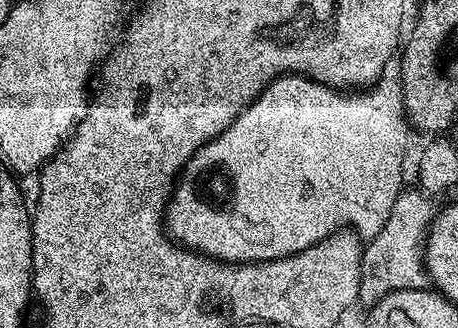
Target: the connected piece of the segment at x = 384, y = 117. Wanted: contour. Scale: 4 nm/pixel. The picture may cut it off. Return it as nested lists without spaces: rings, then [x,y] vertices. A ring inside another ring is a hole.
[[[389,66],[389,74],[385,74],[385,82],[381,82],[381,90],[365,92],[365,97],[337,98],[337,94],[329,94],[329,90],[321,90],[321,86],[313,86],[313,82],[301,82],[301,78],[289,78],[289,82],[277,82],[277,86],[273,86],[273,90],[269,90],[269,94],[265,94],[265,98],[261,98],[261,102],[257,102],[257,106],[253,106],[253,110],[249,110],[249,114],[245,114],[245,118],[241,118],[241,122],[237,122],[237,126],[233,126],[233,130],[229,130],[229,134],[225,134],[225,138],[221,138],[221,142],[213,142],[213,146],[209,146],[209,150],[201,150],[201,154],[197,154],[197,158],[193,158],[193,166],[189,166],[189,174],[185,174],[185,182],[181,182],[181,190],[177,190],[177,206],[173,206],[173,210],[169,210],[169,226],[173,226],[172,241],[176,245],[184,246],[186,250],[192,250],[206,258],[215,258],[218,262],[240,264],[242,262],[274,262],[277,258],[298,254],[303,252],[303,248],[311,248],[324,238],[330,238],[337,231],[346,228],[352,230],[362,240],[371,239],[383,231],[391,208],[394,207],[396,198],[402,192],[401,177],[405,174],[405,149],[409,146],[409,134],[411,135],[411,127],[405,116],[405,105],[401,95],[400,66],[396,70],[393,70],[393,66]]]

